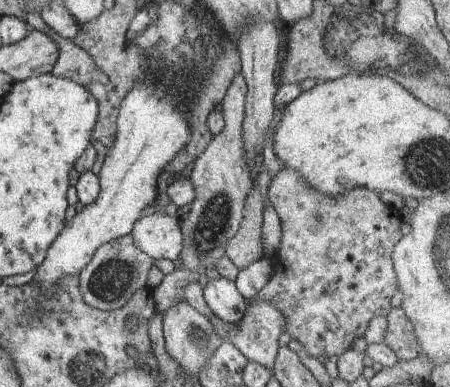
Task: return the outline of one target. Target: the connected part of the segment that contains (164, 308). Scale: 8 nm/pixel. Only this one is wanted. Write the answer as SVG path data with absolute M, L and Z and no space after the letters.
M242 71L231 81L225 98L221 102L224 116L223 130L213 137L208 147L194 161L190 175L195 198L191 203L187 218L180 226L182 249L178 256L178 267L164 276L162 283L153 290L156 312L165 314L172 306L186 302L185 289L206 276L209 268L215 268L219 258L226 255L228 242L237 234L243 217L243 204L251 188L255 185L250 176L244 153L242 124L245 116L245 103L248 86Z

